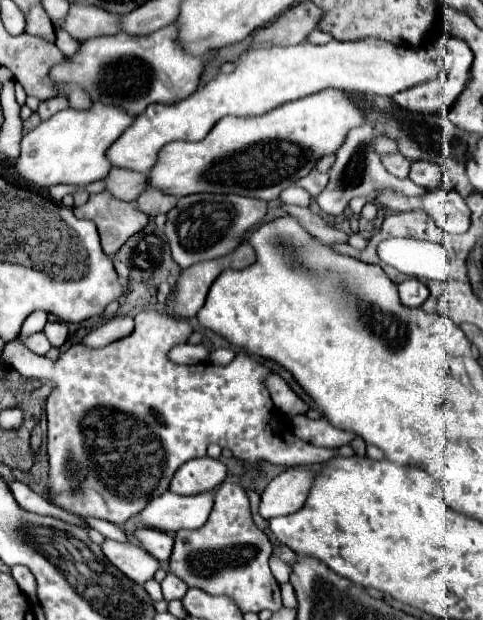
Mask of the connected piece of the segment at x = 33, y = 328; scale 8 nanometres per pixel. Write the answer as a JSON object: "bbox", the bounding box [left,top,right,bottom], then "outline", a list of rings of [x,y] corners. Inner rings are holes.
{"bbox":[21,310,47,338],"outline":[[[37,310],[37,312],[31,312],[29,316],[27,316],[27,320],[23,322],[23,328],[21,328],[21,338],[27,338],[27,336],[31,336],[31,334],[37,334],[37,332],[41,332],[43,330],[43,326],[45,326],[45,322],[47,322],[47,312],[45,310]]]}

